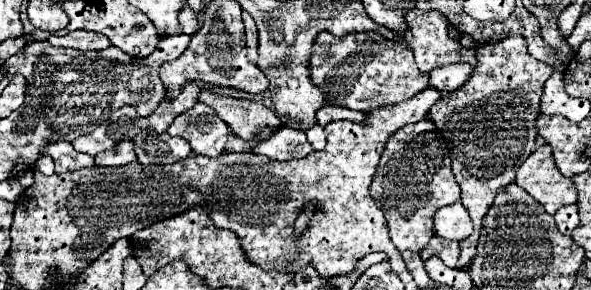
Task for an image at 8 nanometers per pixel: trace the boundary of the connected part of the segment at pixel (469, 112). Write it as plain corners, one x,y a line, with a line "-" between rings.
509,36
497,44
479,46
477,60
471,78
451,94
449,100
435,104
429,112
429,118
437,124
451,152
453,174
461,186
461,204
467,208
475,224
473,234
459,242
459,268
465,268
475,256
481,222
497,192
515,182
517,168
533,152
543,84
555,72
553,66
539,62
527,52
525,36

